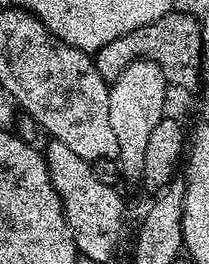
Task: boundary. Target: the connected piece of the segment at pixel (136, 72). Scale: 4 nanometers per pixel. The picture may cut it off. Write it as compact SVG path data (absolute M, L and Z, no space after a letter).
M138 59L110 84L109 122L113 128L113 137L117 141L119 167L123 170L124 180L143 179L145 169L145 149L149 146L149 137L153 128L165 118L163 111L167 107L167 91L169 84L165 73L153 61Z

